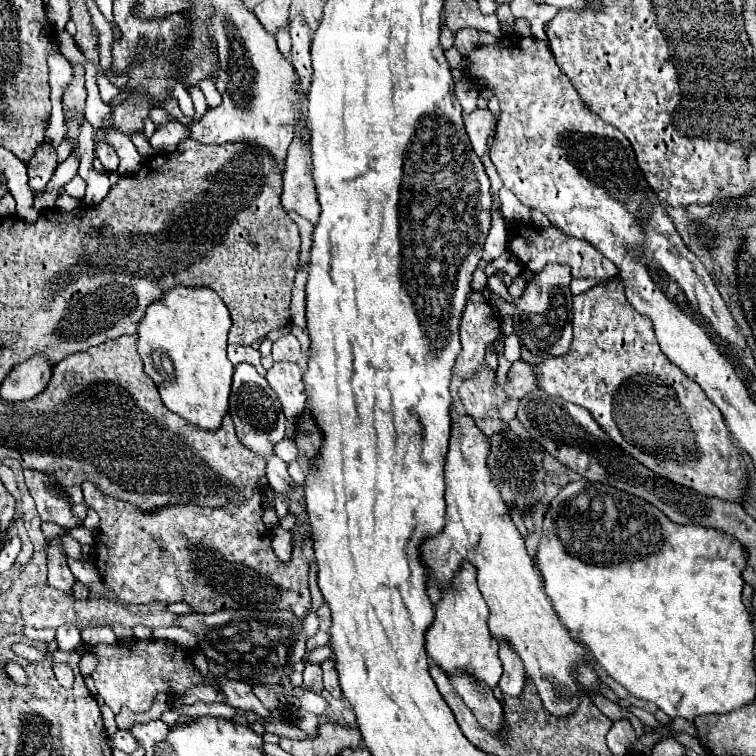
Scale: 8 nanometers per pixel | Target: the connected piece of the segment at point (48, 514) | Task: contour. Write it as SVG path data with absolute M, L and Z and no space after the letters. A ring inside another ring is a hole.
M26 468L24 478L42 520L54 520L64 530L70 530L80 524L80 520L72 514L72 504L66 494L58 494L58 484L52 480L52 476Z

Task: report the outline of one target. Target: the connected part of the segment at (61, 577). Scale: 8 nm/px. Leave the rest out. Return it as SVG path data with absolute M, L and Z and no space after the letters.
M54 538L48 544L48 584L72 596L72 584L76 578L72 576L66 560L64 560L64 546L60 538Z

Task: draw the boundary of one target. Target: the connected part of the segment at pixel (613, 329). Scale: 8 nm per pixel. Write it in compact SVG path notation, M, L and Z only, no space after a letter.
M598 284L588 292L574 296L572 304L574 318L570 350L564 356L548 358L532 366L538 378L538 386L552 396L560 396L566 402L574 402L590 410L592 416L600 418L600 426L618 446L622 446L630 456L662 478L692 488L704 496L740 502L750 490L748 470L744 470L744 456L728 436L728 428L720 410L708 400L708 396L694 380L684 376L684 372L662 354L652 322L648 316L638 314L632 304L628 304L628 298L624 296L624 284Z

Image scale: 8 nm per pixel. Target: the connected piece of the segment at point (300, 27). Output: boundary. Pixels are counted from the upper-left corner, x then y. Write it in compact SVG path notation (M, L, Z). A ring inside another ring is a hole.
M294 18L290 24L290 36L292 36L292 56L290 62L298 72L300 86L304 88L304 98L310 88L312 80L312 66L310 66L310 34L306 24L300 18Z

